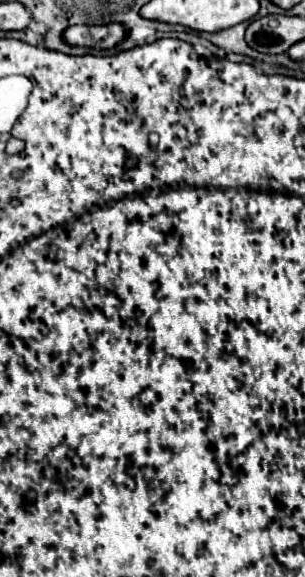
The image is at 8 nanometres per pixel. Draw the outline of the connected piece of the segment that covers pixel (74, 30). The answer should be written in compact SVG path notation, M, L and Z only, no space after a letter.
M119 23L109 25L73 25L65 29L63 41L71 47L93 47L105 51L125 39L125 27Z

